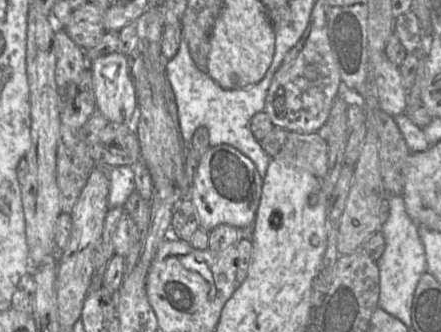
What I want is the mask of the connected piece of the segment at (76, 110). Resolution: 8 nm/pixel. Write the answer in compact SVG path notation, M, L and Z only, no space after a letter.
M89 67L84 69L81 74L68 82L65 86L58 87L58 108L60 114L60 131L57 142L56 152L56 180L60 191L60 208L62 212L70 214L78 197L86 185L91 171L96 166L95 161L90 155L89 146L80 138L79 131L88 118L96 109L96 100L94 94L94 86L92 81L92 72Z

